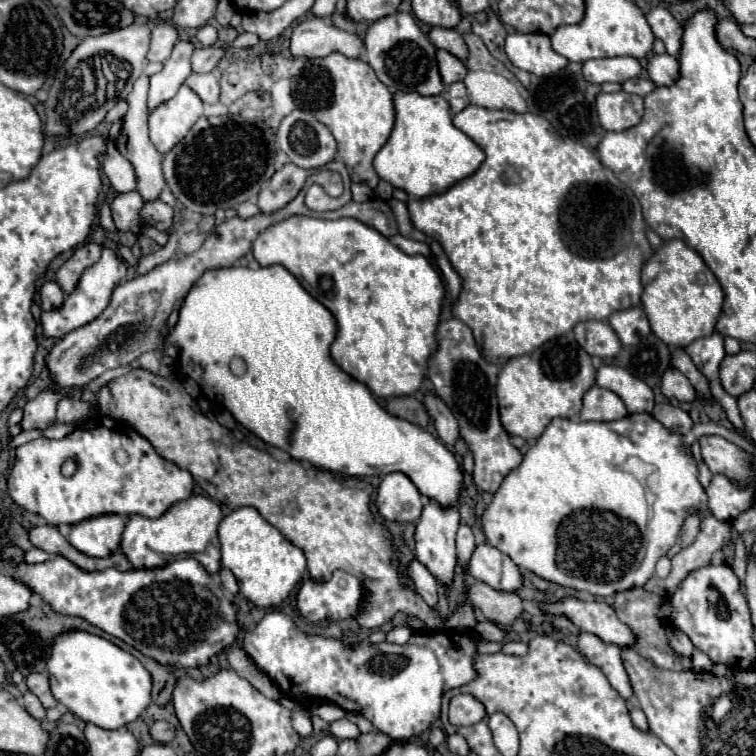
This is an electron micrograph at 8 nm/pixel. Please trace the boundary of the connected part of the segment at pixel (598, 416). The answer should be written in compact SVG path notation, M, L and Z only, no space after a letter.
M597 384L585 394L583 398L583 410L581 410L581 420L597 420L597 422L613 422L627 416L627 408L623 400L607 390L599 388Z

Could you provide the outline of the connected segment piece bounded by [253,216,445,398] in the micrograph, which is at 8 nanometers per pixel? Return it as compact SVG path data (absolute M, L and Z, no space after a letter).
M291 216L261 232L253 242L253 256L261 266L279 264L287 268L335 316L339 332L331 346L331 358L353 380L365 384L373 396L411 396L421 388L427 362L437 352L435 332L445 298L441 276L425 256L405 254L385 236L355 218L321 220L311 216Z

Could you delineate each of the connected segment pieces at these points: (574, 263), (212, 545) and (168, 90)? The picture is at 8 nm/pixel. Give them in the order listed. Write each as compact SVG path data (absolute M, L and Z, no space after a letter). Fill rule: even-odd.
M467 106L463 112L453 116L453 124L461 132L465 132L485 152L485 162L471 178L455 184L445 194L429 196L423 200L411 198L407 206L409 206L413 226L443 246L445 254L449 256L449 262L463 278L463 290L453 308L453 314L473 330L475 342L479 344L485 360L495 362L495 364L505 364L507 360L511 360L515 356L531 354L535 348L549 342L551 338L559 338L559 336L571 332L577 322L607 320L613 312L627 310L631 306L641 304L641 292L643 292L641 268L653 256L653 248L649 246L649 240L647 240L647 226L641 216L641 206L639 206L637 196L621 180L617 180L615 174L609 168L605 168L595 158L595 154L591 150L587 150L583 144L579 144L575 140L567 140L567 138L559 136L555 132L555 128L551 128L551 124L543 116L531 114L531 112L515 114L515 112L507 112L507 110L489 110L489 108L481 108L481 106ZM505 162L507 162L507 166L515 166L519 170L519 174L521 174L519 184L505 184L501 180L501 172L507 168Z
M193 494L191 498L177 502L171 506L161 518L143 518L143 516L131 516L125 532L123 532L123 554L127 560L131 560L133 568L157 568L181 554L201 556L203 568L209 574L217 574L221 568L221 554L219 554L219 538L217 538L217 526L223 518L221 506L203 494Z
M177 42L173 48L171 58L165 62L165 68L151 76L149 84L149 98L147 98L147 108L153 112L159 104L171 100L179 86L187 80L191 74L191 54L193 54L193 44L191 42Z

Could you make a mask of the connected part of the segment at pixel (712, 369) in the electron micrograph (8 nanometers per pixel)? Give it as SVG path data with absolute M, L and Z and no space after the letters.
M715 332L707 338L699 338L699 340L691 342L685 350L687 350L689 358L693 360L693 364L699 368L699 372L709 380L709 390L711 390L713 398L725 408L731 424L743 432L745 426L743 426L743 420L739 416L737 400L723 390L721 380L719 380L719 364L727 356L727 352L723 348L723 336Z

